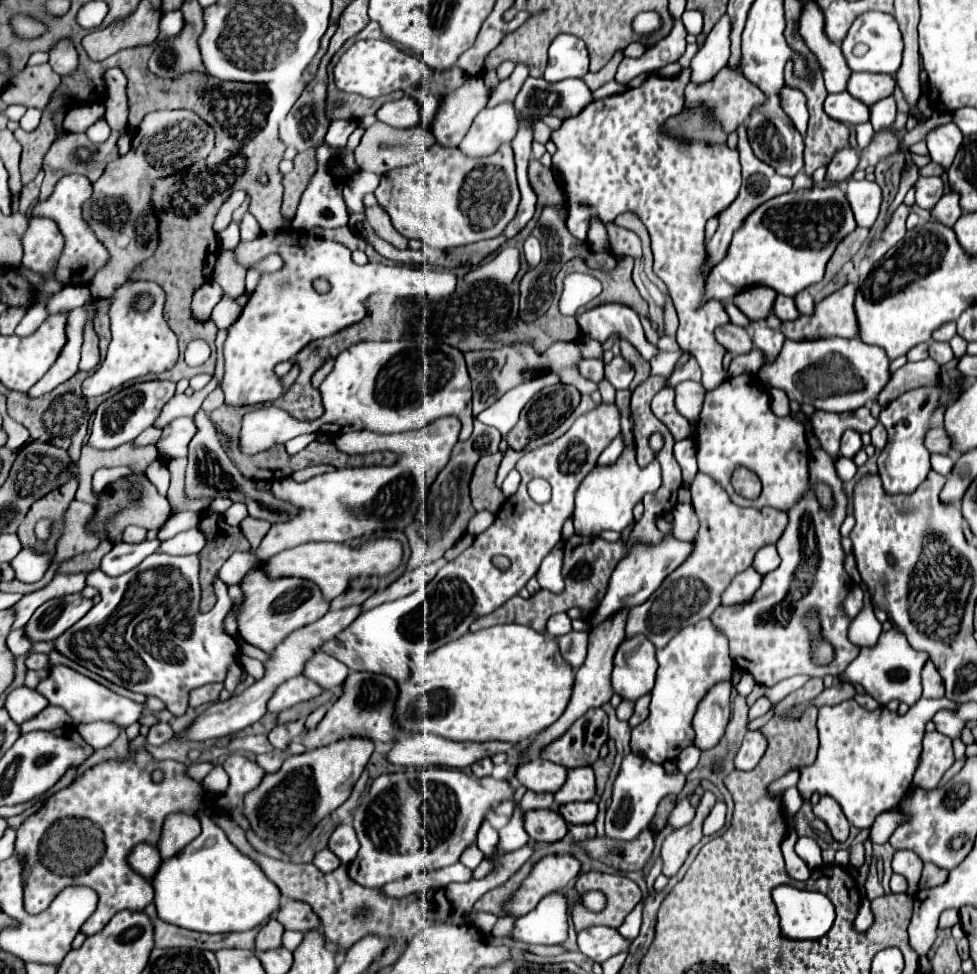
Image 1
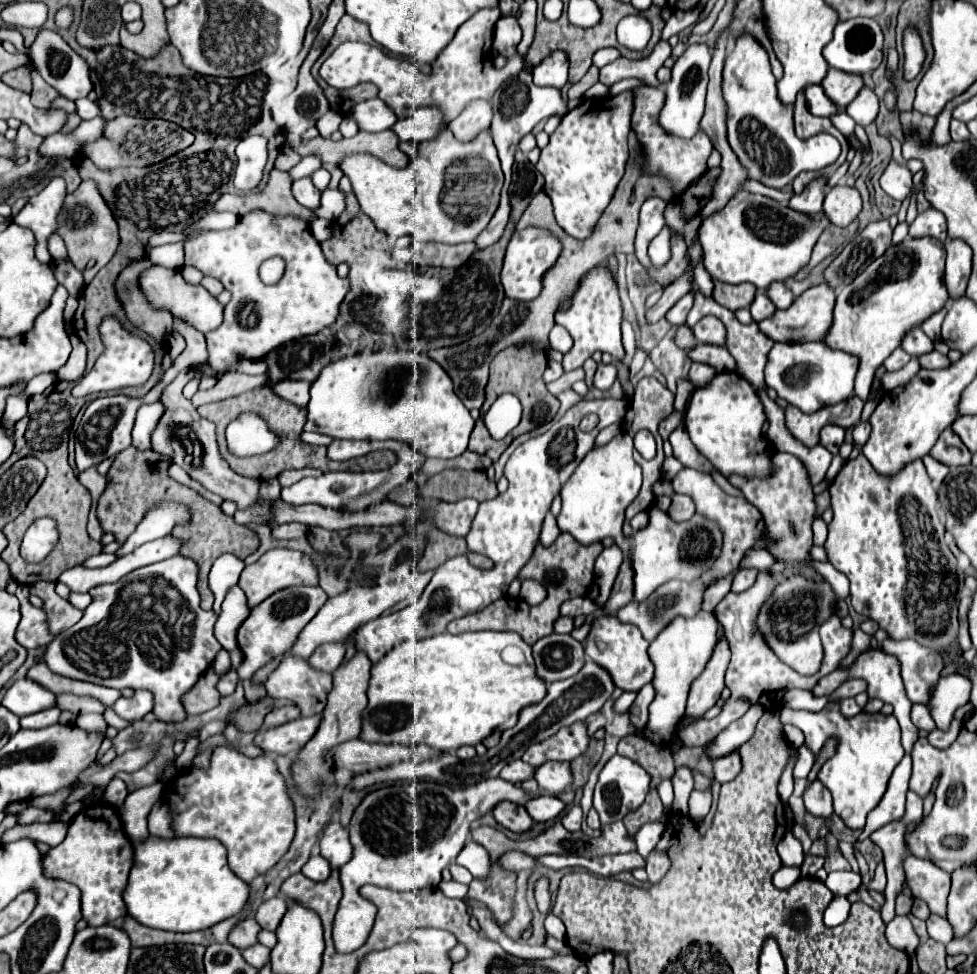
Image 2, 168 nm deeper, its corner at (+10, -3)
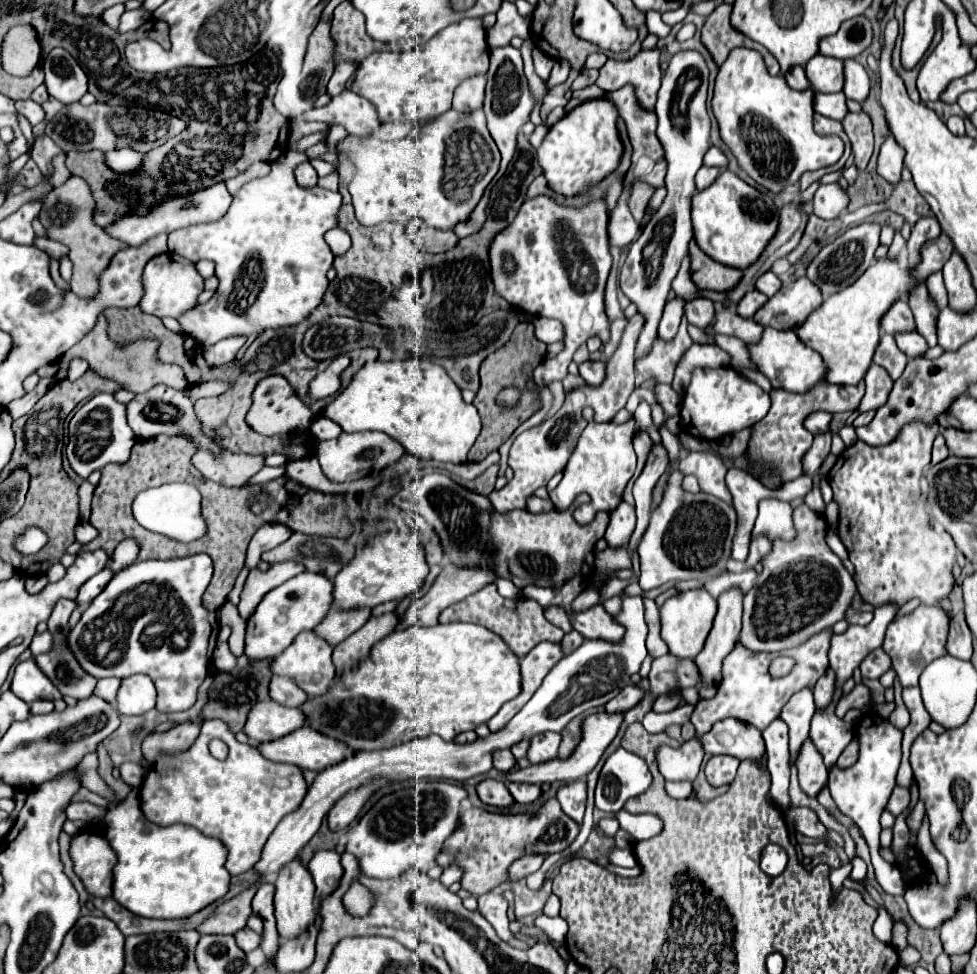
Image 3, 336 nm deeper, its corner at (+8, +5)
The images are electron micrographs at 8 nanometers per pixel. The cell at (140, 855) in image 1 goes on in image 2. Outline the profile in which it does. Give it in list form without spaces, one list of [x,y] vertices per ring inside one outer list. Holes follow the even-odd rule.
[[[154,782],[146,788],[140,788],[132,794],[128,794],[126,802],[120,806],[120,818],[124,824],[124,832],[128,838],[132,840],[144,840],[148,836],[148,828],[146,828],[146,818],[152,810],[152,806],[158,802],[158,798],[162,796],[164,784],[162,782]]]

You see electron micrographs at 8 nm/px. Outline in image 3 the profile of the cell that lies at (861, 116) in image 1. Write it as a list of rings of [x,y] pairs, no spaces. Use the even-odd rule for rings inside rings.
[[[800,66],[800,68],[792,68],[792,70],[788,72],[788,76],[786,76],[786,82],[788,82],[790,88],[800,90],[800,92],[804,92],[804,90],[810,88],[808,78],[806,78],[806,72],[804,72],[802,66]]]

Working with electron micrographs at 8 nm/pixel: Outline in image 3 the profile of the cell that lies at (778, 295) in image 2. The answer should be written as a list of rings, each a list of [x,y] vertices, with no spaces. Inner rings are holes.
[[[774,272],[762,274],[762,276],[758,278],[758,282],[756,282],[756,290],[760,290],[762,294],[766,294],[768,298],[772,298],[780,288],[782,288],[782,282],[778,280],[778,276],[776,276]]]

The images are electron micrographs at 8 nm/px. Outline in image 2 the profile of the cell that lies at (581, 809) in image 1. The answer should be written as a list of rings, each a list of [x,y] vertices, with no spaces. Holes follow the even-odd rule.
[[[540,794],[538,798],[526,800],[524,808],[534,822],[548,822],[554,820],[564,810],[564,802],[560,802],[550,794]]]

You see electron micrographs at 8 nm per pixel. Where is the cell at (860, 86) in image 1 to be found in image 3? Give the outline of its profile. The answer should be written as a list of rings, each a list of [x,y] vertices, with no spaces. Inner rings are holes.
[[[814,56],[806,64],[806,76],[814,92],[842,92],[844,88],[842,62],[830,56]]]

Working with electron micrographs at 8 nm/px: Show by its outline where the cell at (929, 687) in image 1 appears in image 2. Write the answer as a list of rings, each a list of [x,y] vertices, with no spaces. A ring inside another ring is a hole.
[[[892,638],[882,642],[882,650],[890,656],[896,656],[908,700],[926,704],[934,680],[938,680],[940,672],[944,670],[942,650],[924,646],[916,640]]]

